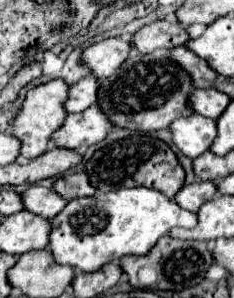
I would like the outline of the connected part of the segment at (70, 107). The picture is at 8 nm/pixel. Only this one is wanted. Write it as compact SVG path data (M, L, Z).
M88 75L82 77L78 83L70 85L70 95L66 97L66 113L82 113L90 105L96 103L96 91L98 91L98 79Z

